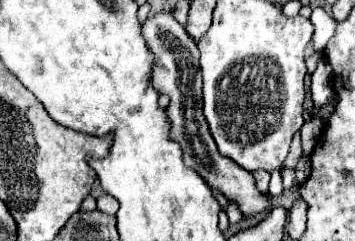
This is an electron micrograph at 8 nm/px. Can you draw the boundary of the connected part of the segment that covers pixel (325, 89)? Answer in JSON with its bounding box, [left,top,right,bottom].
[312,56,332,112]

